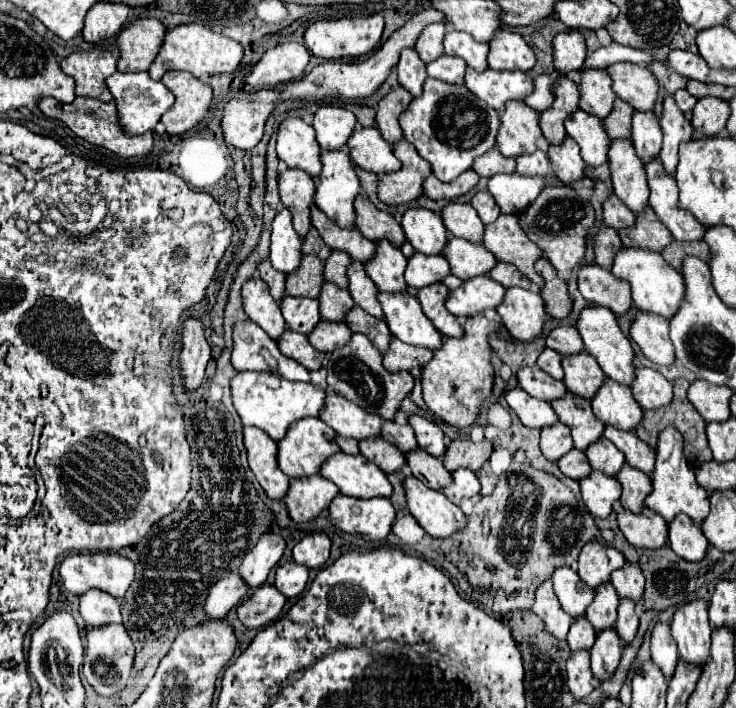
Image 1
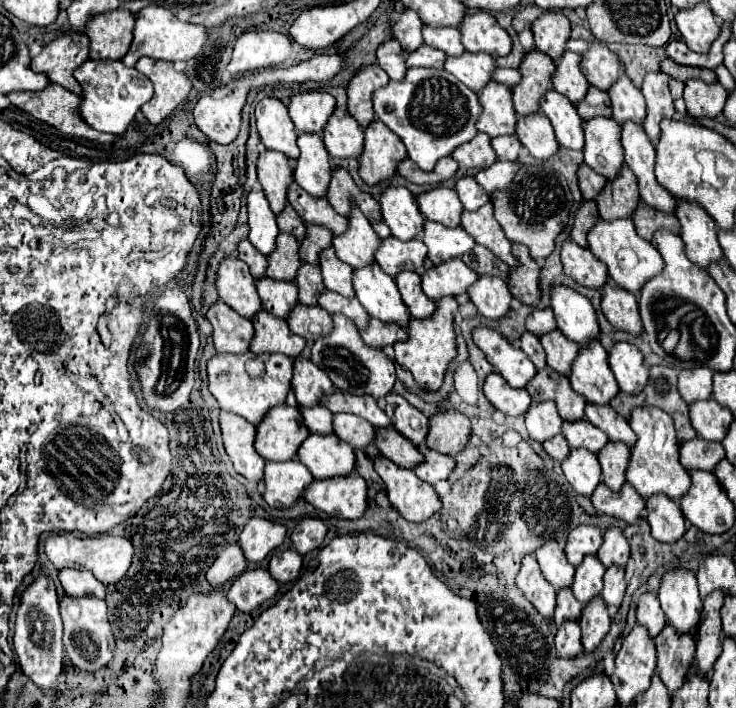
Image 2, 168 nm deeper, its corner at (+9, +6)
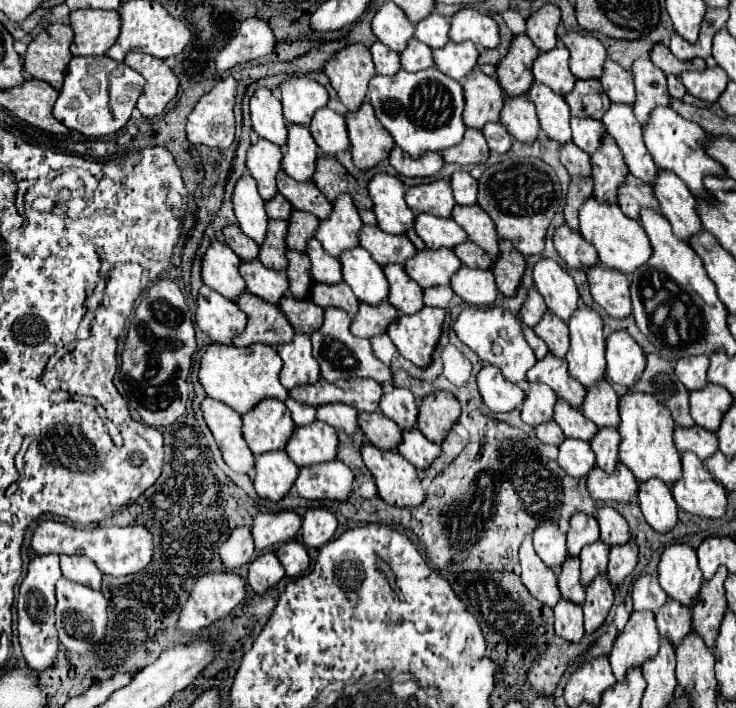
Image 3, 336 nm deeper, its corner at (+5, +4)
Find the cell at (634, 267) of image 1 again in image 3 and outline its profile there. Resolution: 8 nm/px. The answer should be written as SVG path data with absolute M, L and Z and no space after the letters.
M590 197L580 207L580 233L588 243L596 247L600 263L624 275L632 275L638 267L642 267L652 257L652 245L646 233L642 231L642 225L626 217L618 205L598 203L596 199Z

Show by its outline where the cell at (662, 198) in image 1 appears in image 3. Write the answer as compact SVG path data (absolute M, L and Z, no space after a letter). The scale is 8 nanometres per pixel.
M612 103L602 117L602 123L606 125L608 135L620 147L630 173L652 187L658 181L658 167L646 151L646 143L642 139L642 125L634 119L632 107Z

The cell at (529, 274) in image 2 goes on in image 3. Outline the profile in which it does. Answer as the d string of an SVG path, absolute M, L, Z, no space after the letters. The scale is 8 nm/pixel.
M500 241L502 247L502 255L500 259L494 263L492 271L496 275L496 283L498 283L498 291L502 295L514 297L520 283L522 283L522 275L526 271L526 259L524 255L510 243L510 241Z

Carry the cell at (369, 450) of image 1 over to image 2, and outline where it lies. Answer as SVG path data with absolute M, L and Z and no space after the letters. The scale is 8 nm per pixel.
M336 413L332 415L332 421L334 421L334 433L348 445L360 449L374 443L374 427L368 421L362 421L352 413Z

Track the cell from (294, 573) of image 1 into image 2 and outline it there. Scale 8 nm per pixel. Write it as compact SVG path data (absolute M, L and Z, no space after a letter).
M294 549L278 551L278 553L274 553L270 557L268 569L274 575L274 579L280 581L280 583L296 581L300 571L302 571L302 555L298 551L294 551Z

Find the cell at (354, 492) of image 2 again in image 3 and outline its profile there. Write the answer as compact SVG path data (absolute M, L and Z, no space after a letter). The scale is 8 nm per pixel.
M334 461L300 469L294 487L300 497L310 501L346 503L346 499L350 499L352 495L352 483L354 483L352 469L342 461Z

